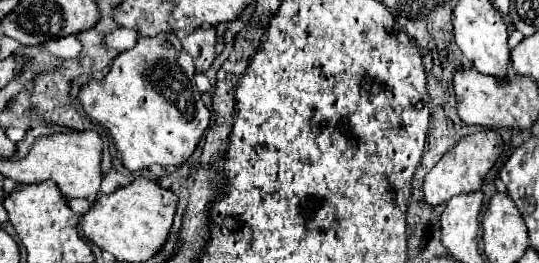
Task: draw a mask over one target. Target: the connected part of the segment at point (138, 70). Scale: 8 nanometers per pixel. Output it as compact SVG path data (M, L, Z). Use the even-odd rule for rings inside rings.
M172 34L140 38L132 50L126 50L114 58L110 72L104 76L104 80L94 80L86 84L80 90L78 98L86 114L112 132L120 158L130 172L150 170L150 166L154 164L164 168L182 166L194 154L210 124L210 110L204 106L194 82L194 64L190 56L182 52L180 42Z

